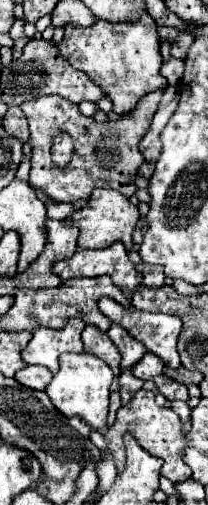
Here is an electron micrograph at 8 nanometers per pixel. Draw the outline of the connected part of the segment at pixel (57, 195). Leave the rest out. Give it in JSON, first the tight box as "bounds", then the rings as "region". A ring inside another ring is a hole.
{"bounds":[21,90,163,202],"region":[[[157,90],[147,94],[137,104],[137,108],[133,110],[133,134],[129,132],[129,128],[119,128],[117,122],[97,122],[91,116],[83,116],[73,102],[59,96],[37,96],[21,104],[21,110],[27,118],[29,132],[31,132],[31,142],[33,142],[29,184],[33,188],[43,190],[49,198],[57,202],[87,200],[93,188],[111,188],[121,192],[127,198],[133,196],[137,192],[137,186],[135,186],[137,168],[143,164],[143,156],[137,144],[147,134],[161,96],[163,96],[163,90]],[[59,132],[67,132],[73,138],[73,160],[63,168],[55,166],[51,160],[53,136]],[[101,144],[105,144],[105,150],[101,150]]]}

